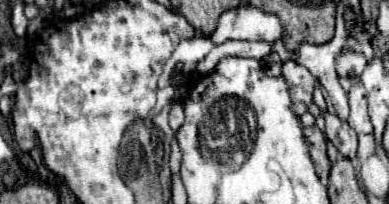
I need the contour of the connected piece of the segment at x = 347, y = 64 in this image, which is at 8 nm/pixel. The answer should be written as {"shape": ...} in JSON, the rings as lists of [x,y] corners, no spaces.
{"shape":[[[343,50],[341,56],[337,58],[337,74],[339,74],[339,78],[345,78],[345,76],[359,78],[363,74],[365,64],[367,64],[367,60],[365,60],[363,54],[355,54],[351,50]]]}

